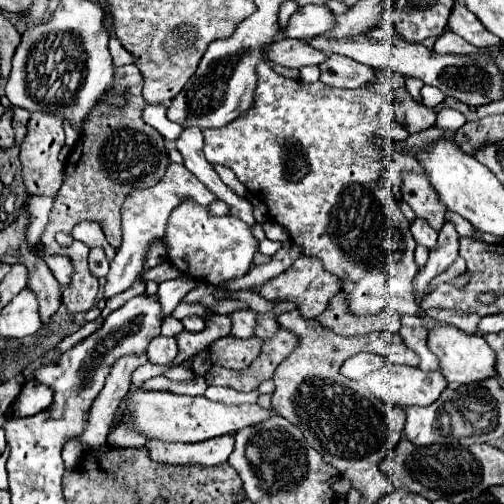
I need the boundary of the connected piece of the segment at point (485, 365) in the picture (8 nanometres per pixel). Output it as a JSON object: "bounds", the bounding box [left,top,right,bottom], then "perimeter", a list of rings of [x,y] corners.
{"bounds":[427,325,497,385],"perimeter":[[[437,325],[427,335],[427,347],[431,353],[437,355],[439,365],[441,365],[439,369],[443,371],[443,375],[449,383],[469,385],[469,383],[477,383],[481,379],[497,375],[495,355],[491,351],[491,347],[485,343],[485,339],[479,335],[469,335],[453,325]]]}

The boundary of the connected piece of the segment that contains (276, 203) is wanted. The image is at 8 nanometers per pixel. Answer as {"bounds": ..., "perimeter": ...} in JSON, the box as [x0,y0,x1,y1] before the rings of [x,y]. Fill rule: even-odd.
{"bounds":[203,65,455,317],"perimeter":[[[269,65],[257,67],[259,79],[257,79],[257,91],[255,91],[253,109],[251,109],[247,115],[243,115],[241,119],[235,119],[233,123],[229,123],[229,125],[225,125],[225,127],[205,129],[205,131],[203,131],[203,137],[205,137],[205,147],[203,147],[203,151],[205,151],[205,157],[207,157],[209,163],[229,167],[229,169],[237,175],[237,179],[239,179],[247,189],[251,189],[251,193],[255,193],[257,197],[261,197],[259,201],[263,201],[263,203],[267,205],[267,211],[269,211],[271,221],[279,223],[281,227],[285,227],[285,229],[289,231],[291,241],[303,249],[303,255],[305,255],[305,257],[317,257],[317,259],[323,263],[325,271],[329,271],[329,273],[333,273],[335,277],[339,277],[339,281],[341,281],[341,285],[343,285],[343,293],[347,295],[347,309],[349,309],[349,313],[359,315],[359,317],[365,317],[365,315],[377,315],[377,313],[381,313],[381,311],[385,311],[385,309],[389,309],[389,311],[395,309],[395,311],[405,313],[405,315],[415,315],[415,313],[417,313],[417,303],[415,303],[415,299],[413,299],[413,285],[411,285],[411,283],[413,283],[413,277],[415,277],[417,271],[419,271],[419,267],[417,267],[417,263],[415,263],[415,257],[413,257],[417,243],[415,243],[415,239],[413,239],[413,235],[411,235],[411,231],[409,231],[409,221],[403,217],[403,213],[399,213],[399,221],[397,221],[395,215],[389,215],[389,213],[393,213],[393,211],[397,211],[397,209],[391,209],[391,211],[387,209],[387,205],[383,203],[383,199],[379,199],[379,195],[377,195],[377,191],[379,191],[377,185],[379,185],[379,181],[381,181],[383,177],[395,175],[395,173],[399,173],[399,171],[403,171],[403,169],[409,169],[409,171],[413,171],[413,173],[421,173],[421,165],[419,165],[413,153],[415,153],[417,149],[427,147],[431,141],[437,141],[439,137],[453,137],[454,139],[455,132],[439,129],[439,127],[436,126],[419,133],[410,134],[410,136],[402,142],[402,146],[395,145],[387,141],[387,139],[379,139],[379,145],[375,145],[375,143],[373,143],[373,133],[375,133],[381,125],[385,125],[385,123],[389,123],[389,121],[395,119],[395,111],[393,111],[393,97],[395,97],[395,93],[393,93],[393,91],[395,91],[397,87],[403,87],[403,85],[405,85],[405,79],[403,79],[401,75],[397,75],[397,73],[393,73],[393,71],[381,71],[381,69],[375,69],[375,71],[377,71],[377,79],[371,81],[369,87],[363,87],[363,89],[335,89],[335,87],[323,85],[320,81],[313,83],[313,85],[307,85],[307,83],[301,83],[299,79],[287,79],[287,77],[283,77],[283,75],[277,75]]]}

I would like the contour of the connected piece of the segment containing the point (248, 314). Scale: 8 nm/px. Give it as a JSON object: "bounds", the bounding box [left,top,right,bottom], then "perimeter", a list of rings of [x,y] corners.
{"bounds":[229,309,257,339],"perimeter":[[[239,309],[229,313],[231,317],[231,337],[235,339],[251,339],[255,337],[255,327],[257,327],[257,313],[251,309]]]}

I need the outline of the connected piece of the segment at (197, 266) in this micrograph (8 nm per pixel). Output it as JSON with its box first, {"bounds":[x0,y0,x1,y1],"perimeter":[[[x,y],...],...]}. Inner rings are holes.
{"bounds":[163,199,259,285],"perimeter":[[[183,199],[169,217],[163,245],[167,249],[167,261],[181,273],[205,283],[219,285],[227,279],[241,277],[251,269],[259,241],[253,237],[251,227],[239,217],[215,217],[207,207],[201,207],[193,199]]]}

